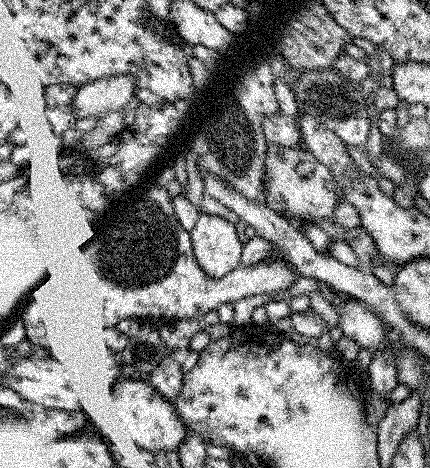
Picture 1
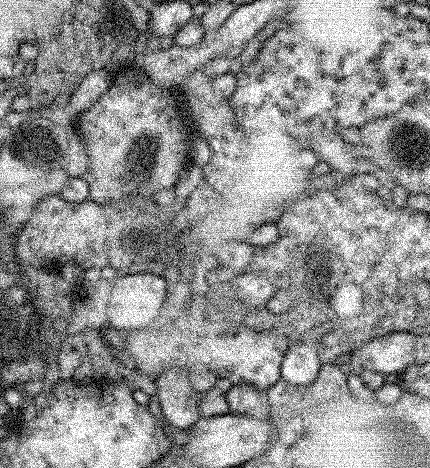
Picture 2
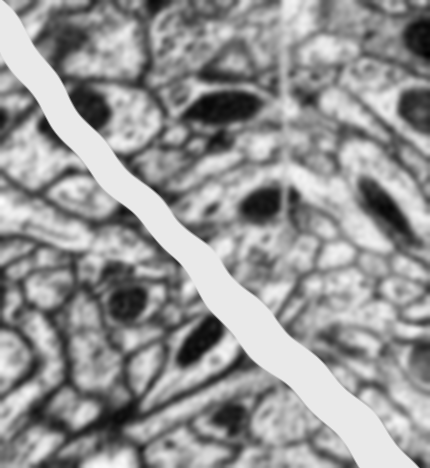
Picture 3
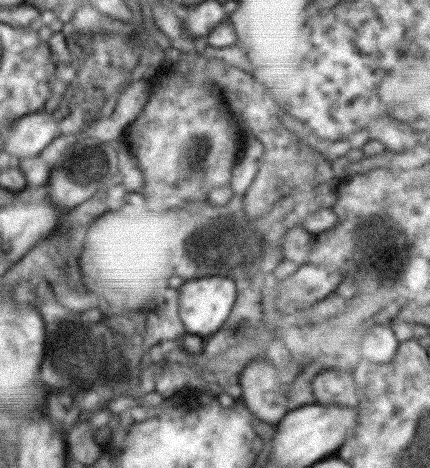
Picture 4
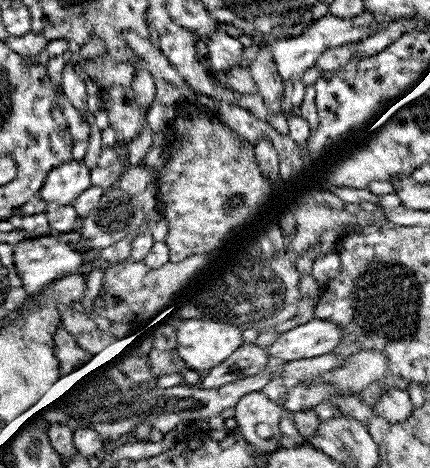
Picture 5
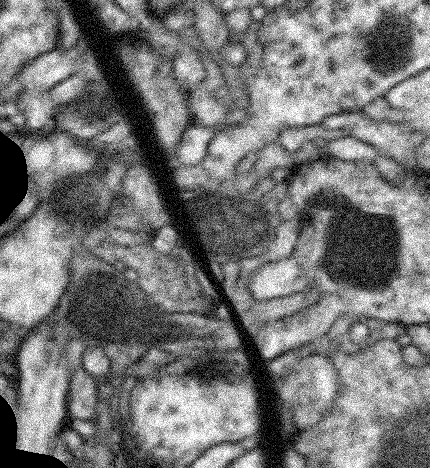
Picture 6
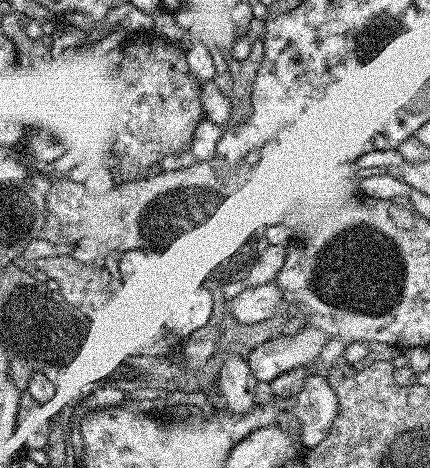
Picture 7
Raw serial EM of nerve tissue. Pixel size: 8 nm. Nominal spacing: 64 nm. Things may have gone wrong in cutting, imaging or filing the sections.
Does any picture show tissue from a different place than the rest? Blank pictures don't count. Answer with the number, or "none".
3

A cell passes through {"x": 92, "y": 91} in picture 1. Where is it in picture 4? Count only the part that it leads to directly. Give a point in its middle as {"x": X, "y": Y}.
{"x": 395, "y": 137}

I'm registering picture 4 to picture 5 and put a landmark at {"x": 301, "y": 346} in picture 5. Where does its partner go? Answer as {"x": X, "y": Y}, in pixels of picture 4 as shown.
{"x": 294, "y": 297}

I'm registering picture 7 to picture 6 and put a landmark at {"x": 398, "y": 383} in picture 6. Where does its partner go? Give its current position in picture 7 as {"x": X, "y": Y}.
{"x": 389, "y": 403}

